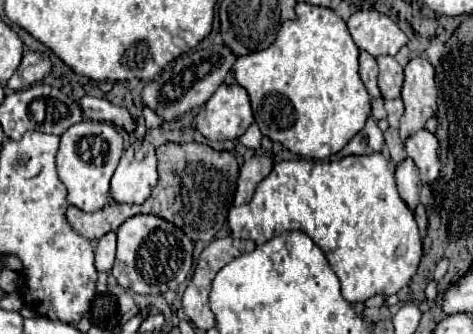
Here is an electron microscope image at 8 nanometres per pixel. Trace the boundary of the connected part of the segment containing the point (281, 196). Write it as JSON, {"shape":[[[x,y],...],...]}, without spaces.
{"shape":[[[383,154],[345,156],[331,160],[281,160],[273,164],[273,172],[263,178],[249,204],[231,208],[227,216],[231,236],[265,244],[281,232],[305,232],[327,256],[333,272],[341,282],[341,294],[347,302],[365,302],[375,294],[397,294],[417,272],[423,256],[423,244],[413,218],[413,210],[401,200],[395,184],[395,170]]]}

